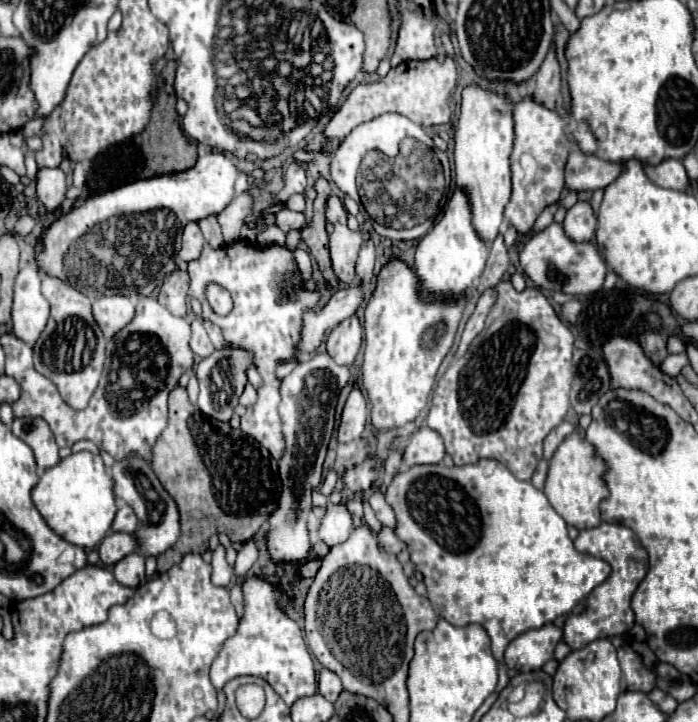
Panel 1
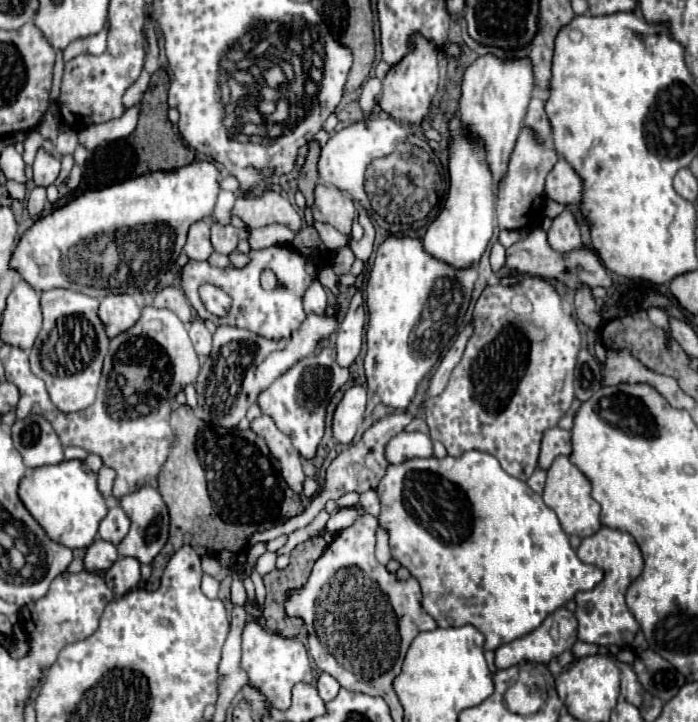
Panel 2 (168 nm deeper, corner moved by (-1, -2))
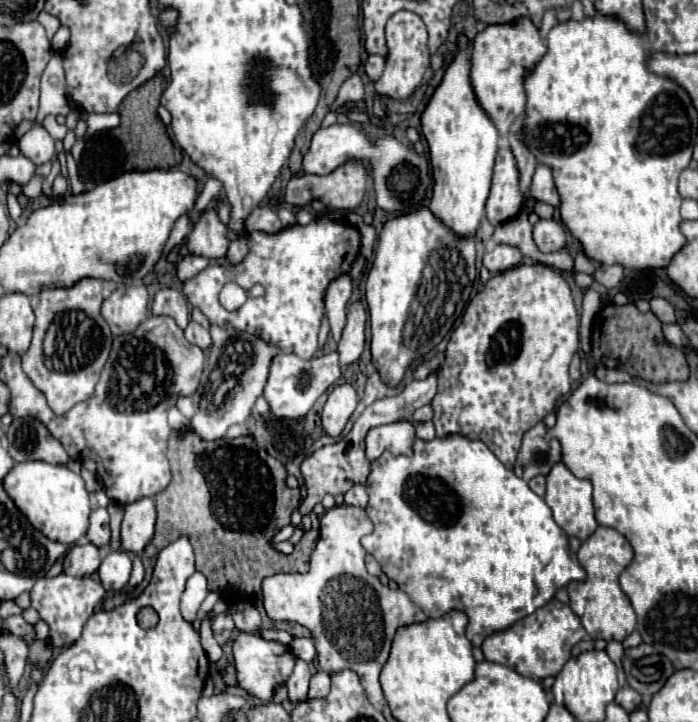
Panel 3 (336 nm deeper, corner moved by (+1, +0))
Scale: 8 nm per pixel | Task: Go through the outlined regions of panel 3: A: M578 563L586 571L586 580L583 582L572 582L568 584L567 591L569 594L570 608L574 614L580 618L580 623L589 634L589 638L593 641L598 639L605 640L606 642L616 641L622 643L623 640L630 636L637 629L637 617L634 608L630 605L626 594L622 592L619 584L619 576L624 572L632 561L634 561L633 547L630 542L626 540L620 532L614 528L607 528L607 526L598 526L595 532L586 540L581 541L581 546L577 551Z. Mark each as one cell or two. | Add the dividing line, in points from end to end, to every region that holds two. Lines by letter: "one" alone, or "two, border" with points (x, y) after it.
A: one

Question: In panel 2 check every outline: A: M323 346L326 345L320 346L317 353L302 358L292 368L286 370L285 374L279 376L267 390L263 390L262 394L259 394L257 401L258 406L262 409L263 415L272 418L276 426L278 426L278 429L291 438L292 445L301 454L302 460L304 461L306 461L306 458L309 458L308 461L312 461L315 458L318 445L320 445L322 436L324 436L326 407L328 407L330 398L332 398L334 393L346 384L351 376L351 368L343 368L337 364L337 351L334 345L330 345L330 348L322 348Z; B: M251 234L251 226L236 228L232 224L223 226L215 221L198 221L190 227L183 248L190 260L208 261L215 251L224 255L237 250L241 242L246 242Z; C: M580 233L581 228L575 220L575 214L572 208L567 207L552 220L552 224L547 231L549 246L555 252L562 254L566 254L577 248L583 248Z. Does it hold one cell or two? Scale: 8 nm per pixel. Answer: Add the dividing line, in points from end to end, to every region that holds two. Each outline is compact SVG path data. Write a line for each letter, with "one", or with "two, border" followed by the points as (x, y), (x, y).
A: one
B: two, border (209, 222), (210, 244), (214, 250)
C: one

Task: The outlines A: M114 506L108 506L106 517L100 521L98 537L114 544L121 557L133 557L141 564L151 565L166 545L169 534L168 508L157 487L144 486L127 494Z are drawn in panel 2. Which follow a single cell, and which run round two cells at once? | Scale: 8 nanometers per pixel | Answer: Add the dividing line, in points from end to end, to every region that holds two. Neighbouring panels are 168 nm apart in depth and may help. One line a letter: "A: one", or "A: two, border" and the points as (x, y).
A: two, border (118, 503), (129, 519), (129, 528), (117, 546)

